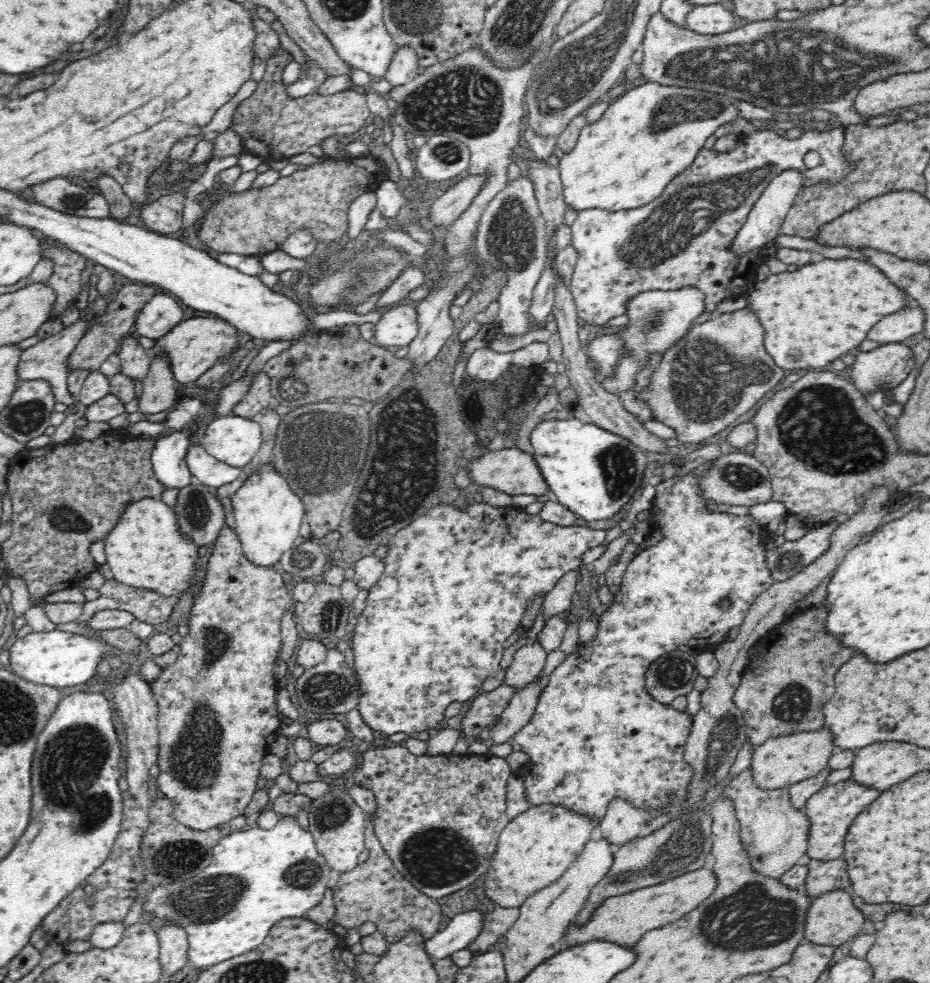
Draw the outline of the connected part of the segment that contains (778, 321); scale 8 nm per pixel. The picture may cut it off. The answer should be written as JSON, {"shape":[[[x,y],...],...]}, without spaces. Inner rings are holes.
{"shape":[[[842,258],[842,260],[822,260],[816,264],[802,266],[796,272],[772,274],[765,280],[746,286],[741,294],[750,309],[754,308],[756,316],[760,318],[766,330],[766,350],[776,360],[780,368],[794,370],[794,368],[814,368],[824,370],[826,364],[834,362],[836,358],[844,356],[848,350],[860,346],[866,340],[868,330],[882,320],[882,316],[894,314],[906,306],[910,306],[910,298],[898,286],[894,286],[874,264],[856,260],[856,258]]]}

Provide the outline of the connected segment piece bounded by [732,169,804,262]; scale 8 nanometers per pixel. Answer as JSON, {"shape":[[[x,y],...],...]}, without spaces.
{"shape":[[[798,169],[783,170],[777,174],[762,191],[760,198],[754,203],[744,226],[738,230],[732,244],[733,254],[745,262],[749,260],[756,250],[762,249],[767,242],[774,240],[781,232],[785,216],[796,198],[798,191],[804,185],[802,171]]]}

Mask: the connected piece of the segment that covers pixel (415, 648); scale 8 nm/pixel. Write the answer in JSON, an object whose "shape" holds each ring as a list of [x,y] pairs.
{"shape":[[[486,501],[467,503],[465,510],[451,504],[438,504],[430,508],[426,514],[418,516],[414,522],[410,522],[406,528],[398,530],[387,542],[388,554],[384,556],[384,570],[376,584],[368,590],[366,608],[357,616],[353,637],[353,655],[355,673],[360,685],[360,698],[358,700],[358,712],[364,722],[374,732],[393,735],[403,732],[410,736],[415,732],[422,732],[435,728],[436,725],[446,720],[444,712],[448,704],[452,702],[464,702],[480,692],[482,682],[488,677],[494,677],[502,671],[500,660],[504,652],[506,640],[520,628],[522,616],[530,602],[539,594],[551,592],[556,583],[570,571],[579,571],[582,568],[582,554],[590,548],[601,545],[604,542],[606,531],[592,530],[582,526],[559,526],[543,520],[539,515],[527,514],[522,507],[513,505],[494,507]]]}

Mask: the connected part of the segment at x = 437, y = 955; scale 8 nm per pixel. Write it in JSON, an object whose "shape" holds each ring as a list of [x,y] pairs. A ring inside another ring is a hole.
{"shape":[[[476,909],[456,914],[442,932],[425,942],[429,958],[433,961],[442,960],[467,948],[483,932],[484,916]]]}

